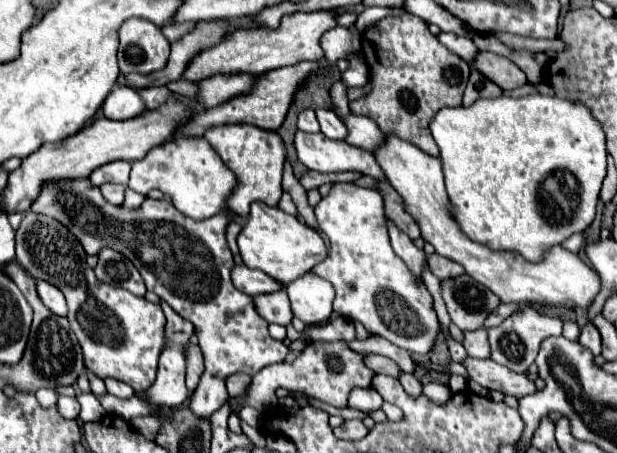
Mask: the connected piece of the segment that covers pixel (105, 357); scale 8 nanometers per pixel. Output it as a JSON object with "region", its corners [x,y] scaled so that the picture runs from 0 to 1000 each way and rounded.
{"region":[[[44,468],[31,508],[28,508],[28,578],[60,618],[76,618],[96,640],[102,640],[112,675],[112,711],[115,724],[135,768],[138,808],[151,817],[160,834],[190,834],[206,843],[219,865],[235,865],[251,843],[254,790],[267,764],[267,698],[258,671],[245,671],[235,658],[225,658],[206,640],[190,640],[186,631],[167,627],[154,614],[151,596],[138,578],[141,561],[131,552],[131,539],[99,499],[86,490],[86,481],[73,481],[63,472]]]}

